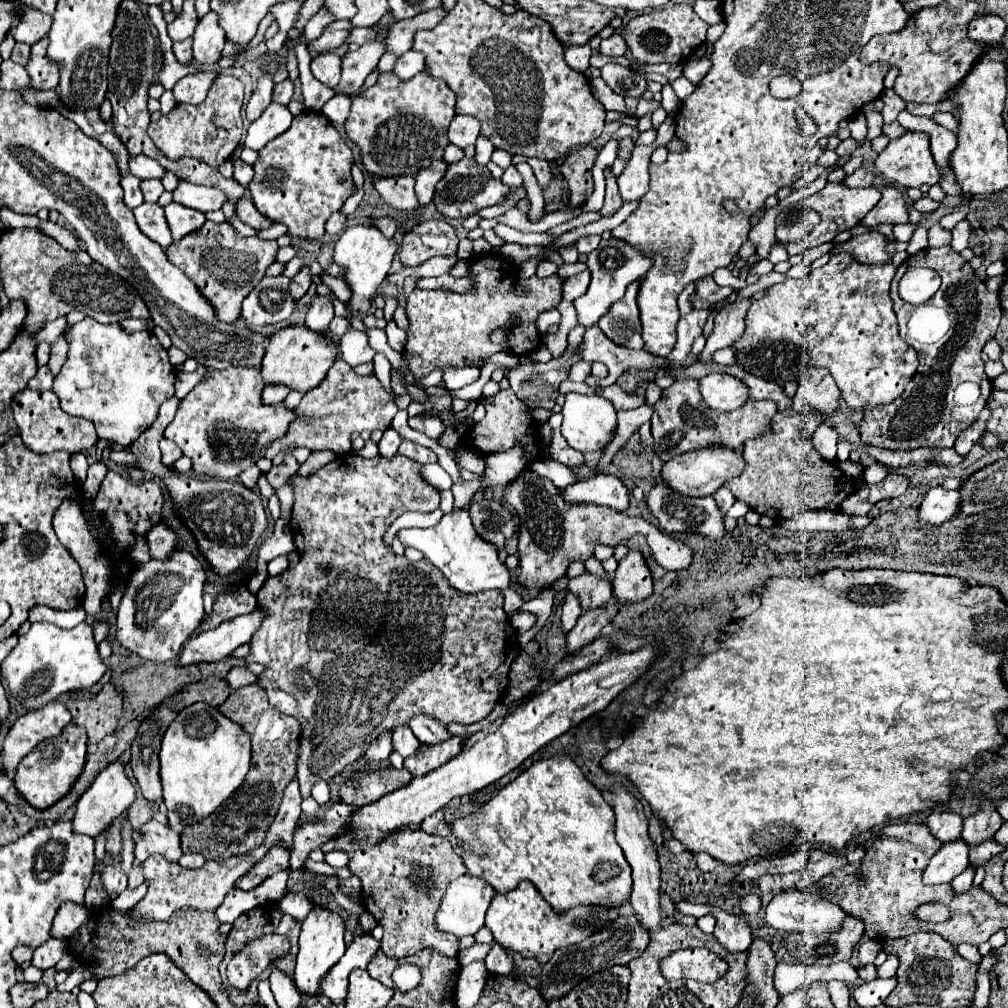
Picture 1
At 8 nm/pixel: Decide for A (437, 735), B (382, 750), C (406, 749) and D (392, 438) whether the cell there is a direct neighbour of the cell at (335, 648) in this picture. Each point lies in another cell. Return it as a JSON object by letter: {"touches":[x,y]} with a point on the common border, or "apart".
{"A":{"touches":[430,717]},"B":{"touches":[375,740]},"C":{"touches":[400,726]},"D":{"touches":[387,458]}}

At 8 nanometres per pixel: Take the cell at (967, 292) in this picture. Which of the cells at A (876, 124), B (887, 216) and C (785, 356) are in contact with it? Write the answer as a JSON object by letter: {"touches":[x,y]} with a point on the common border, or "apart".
{"A":"apart","B":"apart","C":{"touches":[904,341]}}

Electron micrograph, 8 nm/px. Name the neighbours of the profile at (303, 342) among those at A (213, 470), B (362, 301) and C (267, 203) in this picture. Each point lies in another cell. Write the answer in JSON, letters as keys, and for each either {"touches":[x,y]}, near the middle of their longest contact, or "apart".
{"A":{"touches":[260,376]},"B":"apart","C":"apart"}

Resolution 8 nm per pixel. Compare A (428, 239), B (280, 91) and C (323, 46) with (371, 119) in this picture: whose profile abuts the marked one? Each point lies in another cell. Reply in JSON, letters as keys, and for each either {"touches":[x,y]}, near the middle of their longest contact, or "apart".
{"A":"apart","B":"apart","C":"apart"}

